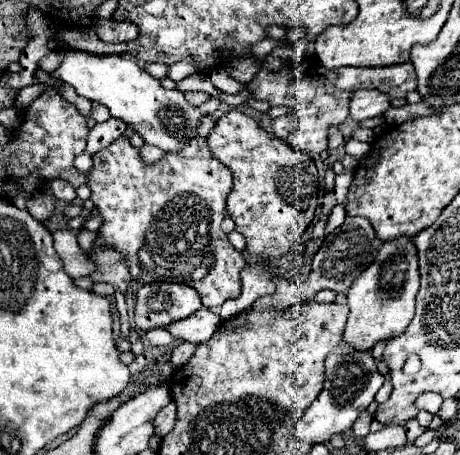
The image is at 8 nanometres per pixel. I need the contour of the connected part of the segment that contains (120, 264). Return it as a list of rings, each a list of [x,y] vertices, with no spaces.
[[[102,248],[92,250],[92,256],[96,262],[96,272],[90,276],[92,282],[108,282],[126,292],[128,284],[132,282],[132,276],[122,256],[114,250],[102,250]]]

